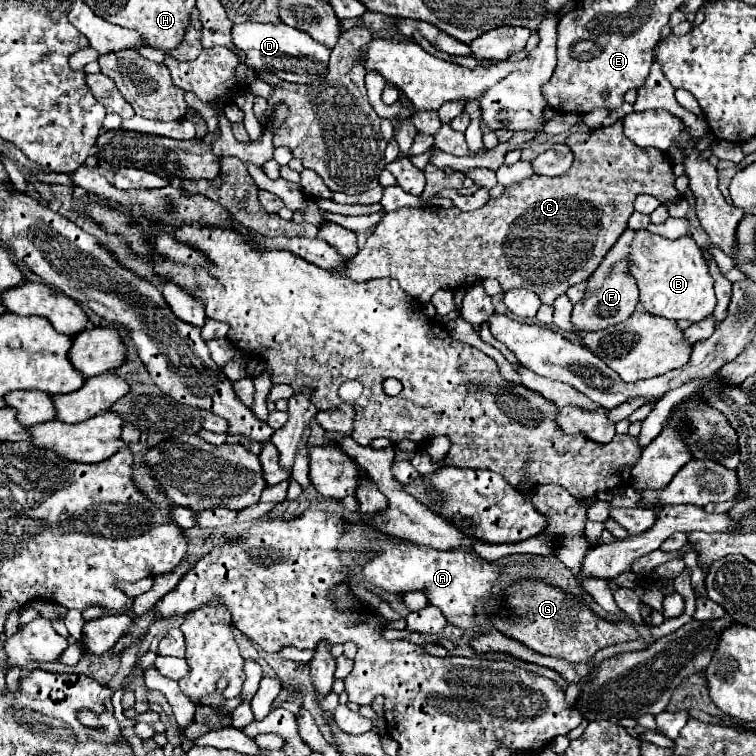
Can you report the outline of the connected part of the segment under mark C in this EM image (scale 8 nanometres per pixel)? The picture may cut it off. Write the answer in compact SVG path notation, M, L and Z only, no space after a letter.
M622 122L612 126L572 132L564 144L574 154L574 162L568 172L556 178L530 176L518 184L504 188L500 198L488 200L482 208L474 212L462 212L458 208L398 208L386 212L376 230L368 236L366 246L348 262L344 272L332 272L336 276L346 276L356 282L390 276L400 282L400 286L422 304L430 302L436 290L458 290L468 288L480 280L494 278L502 284L504 292L512 288L528 288L540 296L544 304L552 304L570 286L580 284L592 276L596 266L600 266L606 252L614 246L620 234L626 230L628 218L634 212L634 200L640 194L650 194L660 202L682 198L674 188L672 164L656 148L638 148L622 132Z

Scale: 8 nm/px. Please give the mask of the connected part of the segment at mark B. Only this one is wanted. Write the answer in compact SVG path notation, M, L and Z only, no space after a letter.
M638 230L632 240L630 274L638 280L640 302L650 314L666 316L670 320L700 322L714 312L714 280L702 258L702 250L690 236L666 240L658 234L650 234L648 230Z

